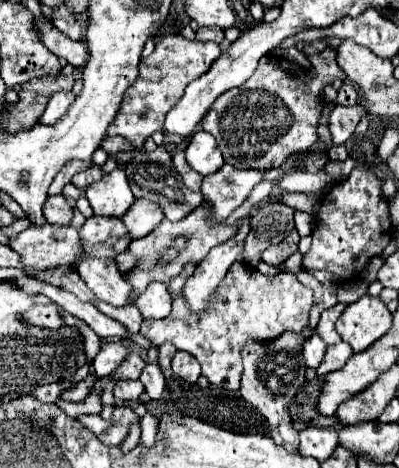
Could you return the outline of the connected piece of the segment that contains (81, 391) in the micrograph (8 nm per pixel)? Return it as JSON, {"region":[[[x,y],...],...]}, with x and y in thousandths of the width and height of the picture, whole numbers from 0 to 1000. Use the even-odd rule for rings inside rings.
{"region":[[[221,799],[221,803],[211,812],[195,816],[188,827],[158,835],[153,853],[190,861],[203,859],[221,844],[226,829],[246,810],[243,801]]]}

